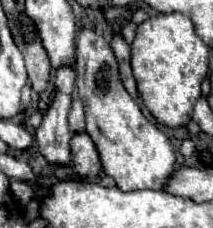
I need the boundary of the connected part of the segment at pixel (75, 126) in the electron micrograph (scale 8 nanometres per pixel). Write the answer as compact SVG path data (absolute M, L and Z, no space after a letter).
M78 97L72 101L68 121L70 121L72 131L84 131L84 105L82 105L82 101Z

